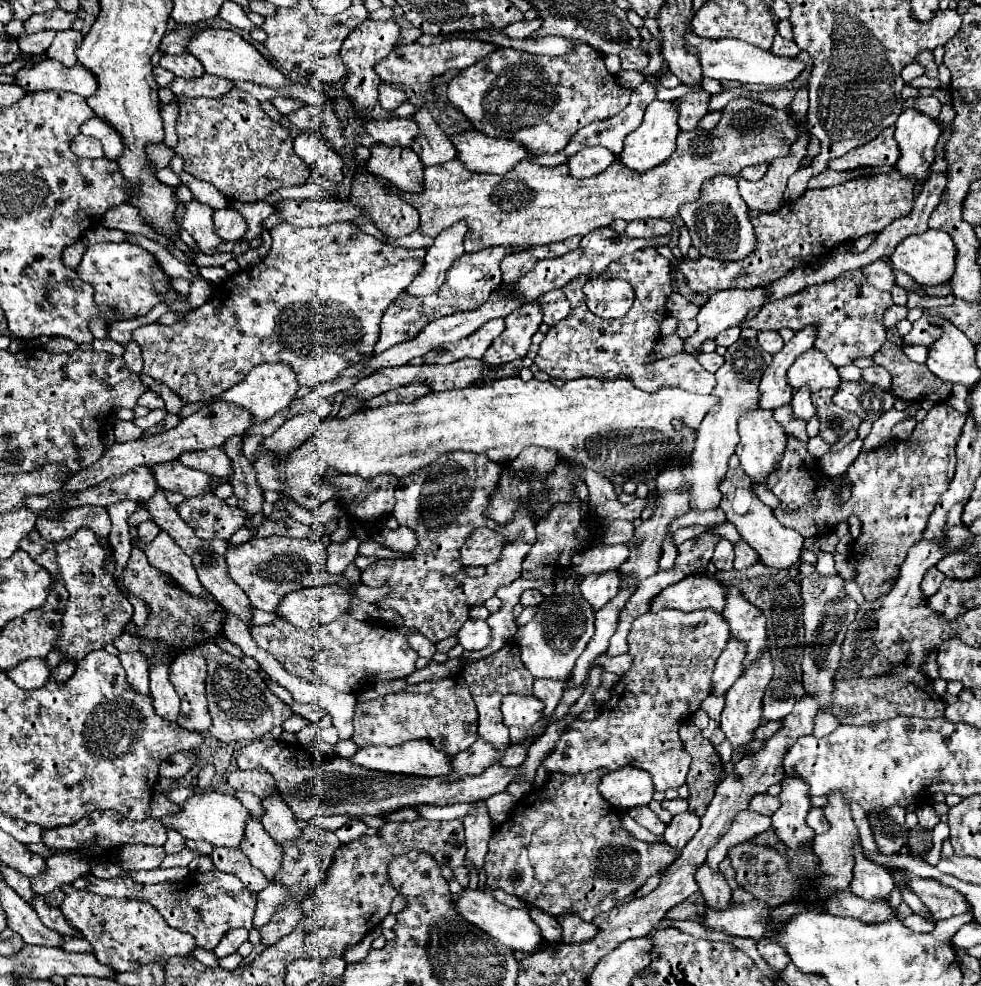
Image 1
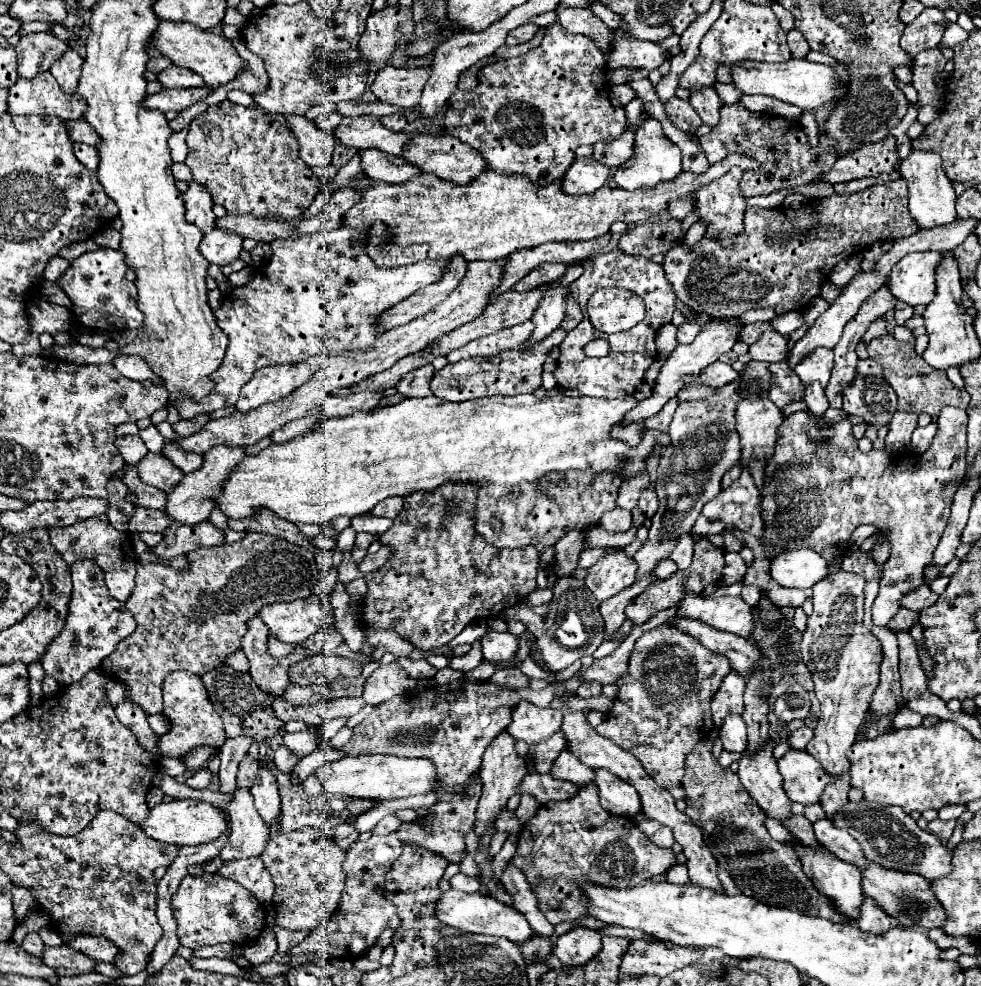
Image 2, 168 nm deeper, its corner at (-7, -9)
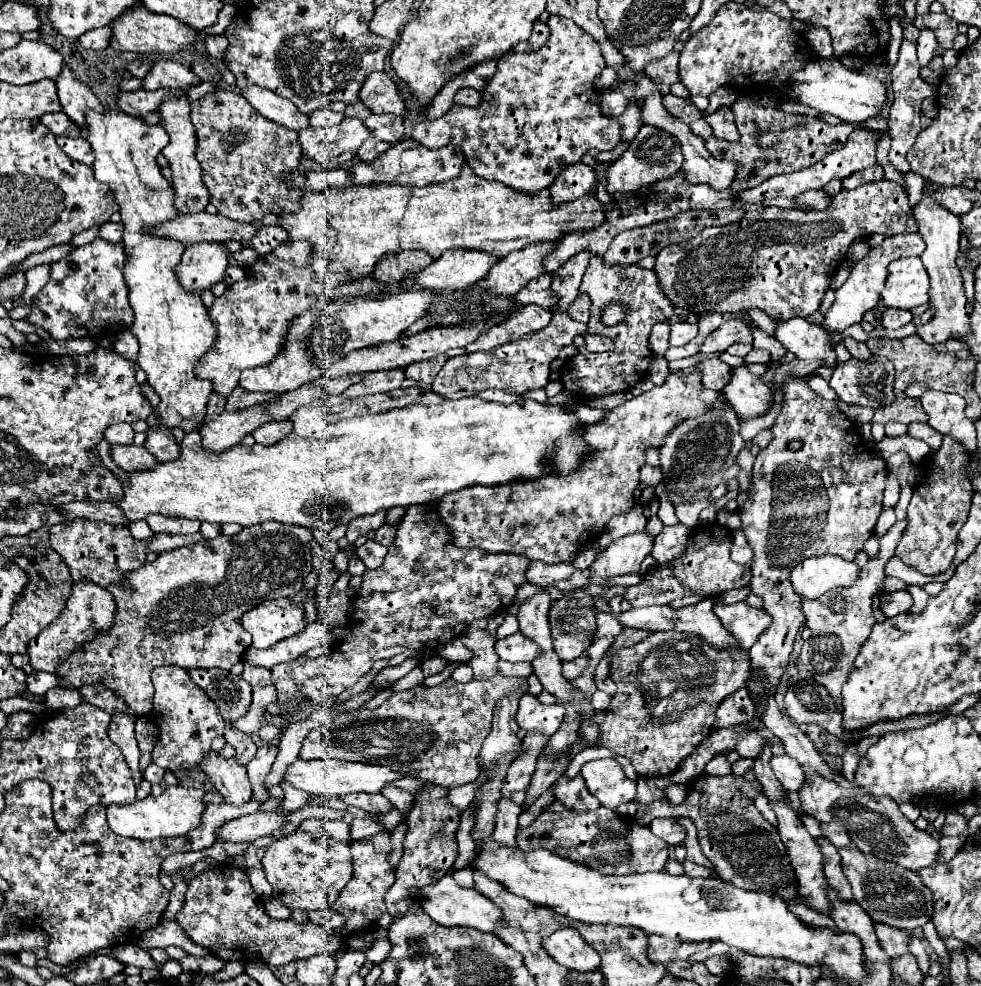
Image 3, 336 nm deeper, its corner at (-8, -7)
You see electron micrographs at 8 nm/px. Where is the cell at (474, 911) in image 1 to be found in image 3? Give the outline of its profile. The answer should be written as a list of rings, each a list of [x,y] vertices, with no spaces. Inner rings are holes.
[[[443,876],[433,886],[425,886],[421,890],[411,890],[411,896],[417,896],[417,898],[421,896],[423,910],[441,926],[471,926],[481,932],[493,932],[497,926],[505,924],[505,918],[501,918],[501,910],[489,898],[485,898],[475,888],[467,890],[467,888],[457,886],[451,876]]]

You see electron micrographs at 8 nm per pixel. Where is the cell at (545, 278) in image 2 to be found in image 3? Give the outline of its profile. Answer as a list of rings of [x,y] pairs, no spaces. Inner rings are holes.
[[[541,274],[541,278],[535,278],[527,286],[521,288],[521,292],[515,294],[515,300],[519,304],[537,304],[541,308],[553,308],[557,304],[557,296],[551,292],[551,274]]]

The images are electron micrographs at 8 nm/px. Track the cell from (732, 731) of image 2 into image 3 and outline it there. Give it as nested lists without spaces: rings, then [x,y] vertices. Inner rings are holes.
[[[745,730],[745,734],[741,734],[741,744],[737,744],[737,754],[739,756],[747,756],[747,758],[755,758],[761,754],[763,748],[763,736],[759,730]]]

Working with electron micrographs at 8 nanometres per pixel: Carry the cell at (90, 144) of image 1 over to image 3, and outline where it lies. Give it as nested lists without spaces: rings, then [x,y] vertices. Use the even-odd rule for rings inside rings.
[[[59,136],[57,138],[59,148],[73,160],[83,162],[83,164],[93,164],[93,150],[85,138],[69,138],[69,136]]]

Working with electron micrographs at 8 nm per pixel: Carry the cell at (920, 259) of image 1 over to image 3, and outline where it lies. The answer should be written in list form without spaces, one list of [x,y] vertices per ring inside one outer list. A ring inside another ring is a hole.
[[[899,258],[889,264],[889,276],[881,292],[881,302],[891,308],[911,310],[929,302],[929,274],[921,258]]]

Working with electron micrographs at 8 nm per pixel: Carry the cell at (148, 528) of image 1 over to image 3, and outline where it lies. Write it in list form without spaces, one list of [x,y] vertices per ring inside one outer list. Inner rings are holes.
[[[137,520],[137,522],[133,522],[133,524],[129,526],[129,530],[131,530],[131,536],[137,538],[137,540],[145,540],[145,538],[151,538],[151,536],[155,534],[153,530],[149,530],[149,526],[147,526],[145,520]]]

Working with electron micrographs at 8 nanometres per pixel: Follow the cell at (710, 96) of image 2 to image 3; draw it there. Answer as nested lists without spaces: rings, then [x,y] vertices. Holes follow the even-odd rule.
[[[727,106],[719,108],[719,110],[713,112],[713,114],[707,114],[705,120],[707,120],[707,124],[713,128],[713,134],[715,134],[717,138],[725,138],[725,140],[737,140],[737,138],[739,138],[739,136],[737,136],[739,132],[737,132],[735,122],[733,122],[733,114],[731,114],[731,110],[729,110]]]

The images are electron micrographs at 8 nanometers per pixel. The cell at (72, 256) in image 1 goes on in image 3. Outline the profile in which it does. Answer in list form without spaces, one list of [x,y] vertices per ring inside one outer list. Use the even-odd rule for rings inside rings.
[[[49,264],[29,268],[25,272],[25,276],[27,276],[27,286],[25,286],[25,292],[23,292],[21,302],[23,304],[29,304],[31,298],[45,286],[45,282],[49,282]]]

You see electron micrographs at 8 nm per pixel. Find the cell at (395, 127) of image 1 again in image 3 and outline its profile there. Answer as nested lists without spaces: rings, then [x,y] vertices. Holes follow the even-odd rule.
[[[345,118],[339,126],[333,126],[333,128],[301,130],[299,142],[307,156],[317,160],[319,164],[325,164],[347,150],[357,150],[369,136],[373,136],[373,132],[365,128],[363,120]]]

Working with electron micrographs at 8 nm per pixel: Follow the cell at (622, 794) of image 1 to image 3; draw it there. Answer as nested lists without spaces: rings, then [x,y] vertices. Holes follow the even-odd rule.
[[[615,758],[587,762],[581,768],[581,776],[605,808],[617,810],[617,806],[635,798],[635,780],[623,776],[623,766]]]

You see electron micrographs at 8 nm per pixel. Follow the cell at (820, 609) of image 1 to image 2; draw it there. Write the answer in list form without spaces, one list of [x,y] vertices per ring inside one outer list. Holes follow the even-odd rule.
[[[836,570],[824,580],[824,584],[816,584],[816,588],[812,588],[814,612],[808,618],[808,628],[800,644],[802,660],[812,674],[822,710],[814,738],[808,742],[806,752],[812,754],[828,774],[836,776],[836,782],[828,784],[820,796],[820,804],[828,818],[832,818],[842,806],[848,804],[850,760],[846,752],[856,740],[858,728],[866,718],[872,694],[880,678],[878,668],[882,662],[882,648],[878,638],[862,624],[864,584],[864,578],[844,570]]]

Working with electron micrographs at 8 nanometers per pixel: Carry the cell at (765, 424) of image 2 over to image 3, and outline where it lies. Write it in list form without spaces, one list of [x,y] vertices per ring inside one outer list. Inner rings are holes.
[[[745,366],[733,368],[733,378],[723,388],[723,394],[731,402],[741,422],[765,416],[773,396],[773,392]]]

